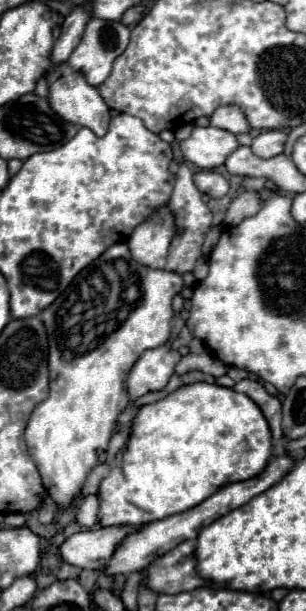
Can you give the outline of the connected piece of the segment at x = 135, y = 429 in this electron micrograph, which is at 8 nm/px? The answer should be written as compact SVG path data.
M216 383L184 385L174 393L166 395L162 401L140 407L132 423L130 439L116 455L114 463L110 465L110 473L102 479L98 487L99 523L102 527L122 523L140 525L166 519L174 513L182 513L186 509L196 507L206 497L214 495L218 489L230 483L256 477L268 465L270 455L272 455L270 427L260 407L256 407L256 403L248 399L248 395L240 395L238 391L220 387Z

